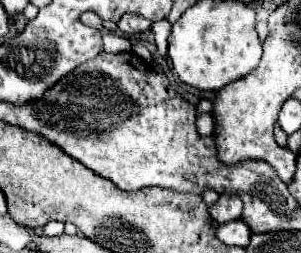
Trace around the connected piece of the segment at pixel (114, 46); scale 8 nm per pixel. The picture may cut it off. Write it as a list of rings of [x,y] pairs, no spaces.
[[[114,32],[104,34],[104,50],[112,52],[112,54],[120,54],[120,52],[128,52],[132,48],[130,40],[126,40],[124,36],[118,36]]]

